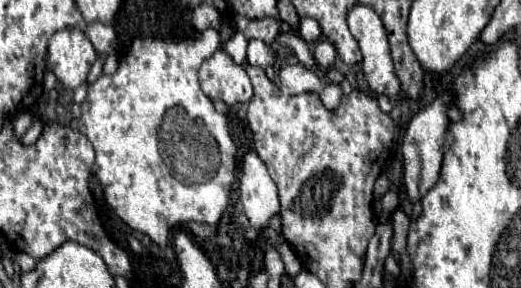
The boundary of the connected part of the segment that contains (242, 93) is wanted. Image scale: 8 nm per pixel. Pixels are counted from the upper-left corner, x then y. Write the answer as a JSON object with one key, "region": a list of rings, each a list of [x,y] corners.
{"region":[[[218,49],[200,71],[200,87],[210,99],[220,99],[226,105],[246,103],[252,97],[252,83],[242,65],[236,65],[226,49]]]}

